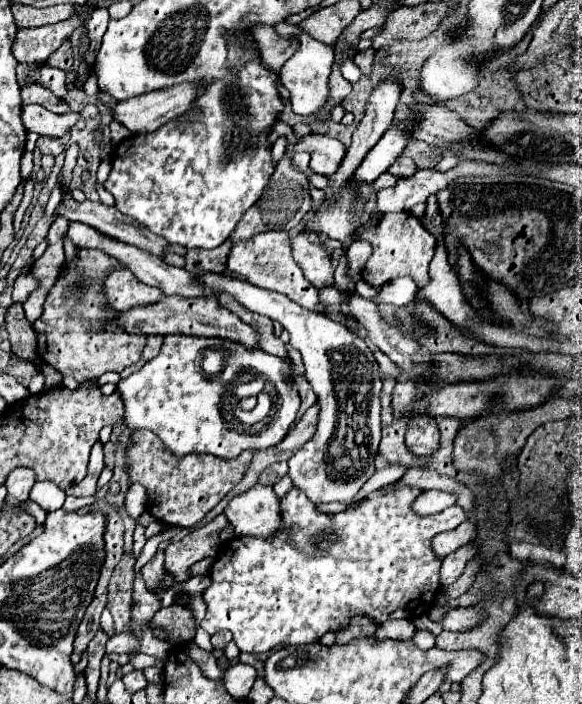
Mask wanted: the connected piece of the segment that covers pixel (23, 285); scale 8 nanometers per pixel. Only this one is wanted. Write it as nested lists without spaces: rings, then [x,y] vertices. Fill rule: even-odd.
[[[22,271],[22,273],[18,275],[18,279],[16,279],[16,283],[14,283],[14,293],[12,293],[14,301],[24,303],[24,301],[26,301],[26,297],[28,297],[28,295],[34,291],[34,287],[36,287],[34,277],[32,277],[30,273]]]

